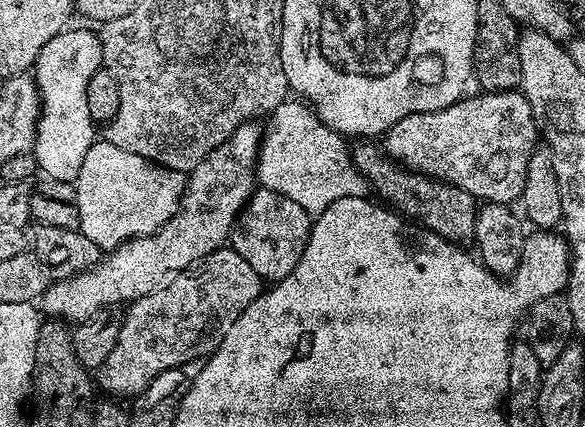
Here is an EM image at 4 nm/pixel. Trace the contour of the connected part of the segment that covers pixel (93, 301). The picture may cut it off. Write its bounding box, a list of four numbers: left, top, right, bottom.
[40,121,264,325]

